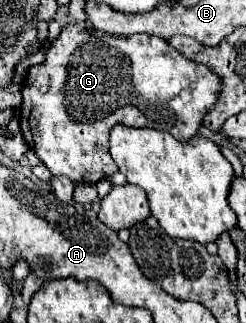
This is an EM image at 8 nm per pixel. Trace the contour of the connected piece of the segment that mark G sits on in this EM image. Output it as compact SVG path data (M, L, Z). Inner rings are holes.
M66 25L66 27L62 27L62 33L58 35L58 39L52 43L50 53L46 53L44 63L34 65L30 69L30 73L26 75L24 83L22 83L22 97L24 97L24 101L20 105L20 129L22 129L22 137L24 137L26 145L52 171L54 177L64 175L64 177L70 177L72 183L76 183L76 185L78 183L88 183L88 185L92 183L92 185L96 185L98 181L108 179L108 177L112 177L118 171L116 163L112 161L112 157L108 153L108 135L110 135L110 131L112 131L112 127L116 123L124 123L124 125L132 125L132 127L152 127L152 129L170 133L178 141L188 141L202 127L204 115L216 105L220 91L222 91L222 79L216 73L210 73L210 69L206 69L206 65L198 65L198 63L186 59L172 45L168 45L166 39L158 39L158 37L144 35L144 33L142 35L132 35L132 37L122 37L122 35L108 35L108 33L102 33L102 31L96 31L96 29L88 29L88 27L82 27L82 25Z

